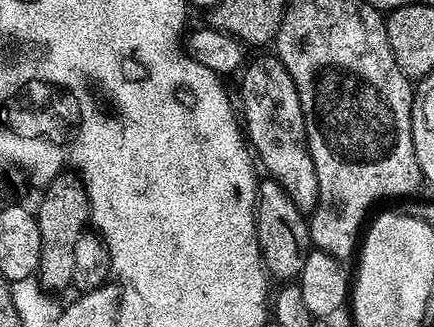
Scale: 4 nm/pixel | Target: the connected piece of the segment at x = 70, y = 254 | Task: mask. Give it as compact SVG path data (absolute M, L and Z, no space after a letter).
M73 171L56 174L44 189L45 194L42 195L41 202L35 205L41 236L41 262L35 277L36 280L41 280L43 288L49 289L45 291L57 291L53 289L65 289L73 285L75 243L91 221L89 196L84 181Z

